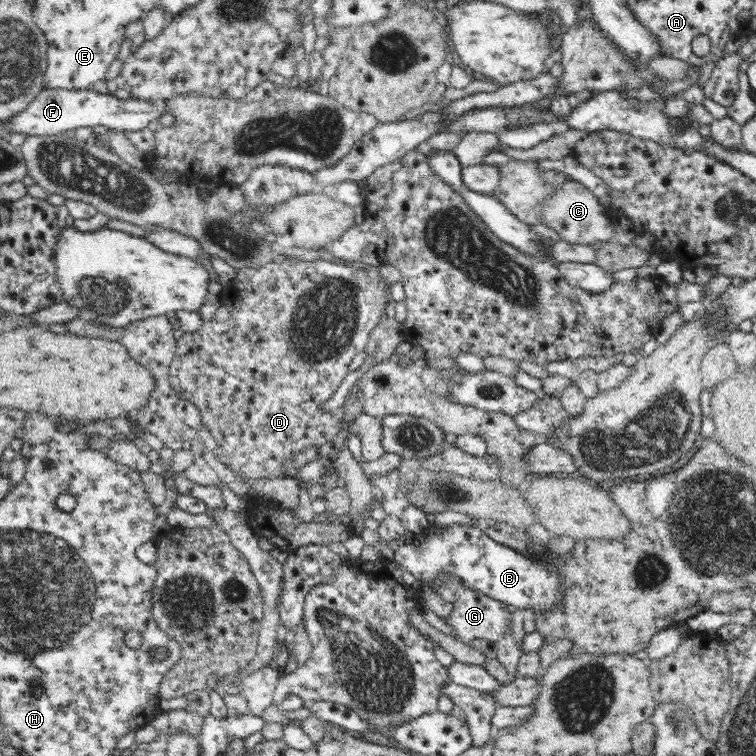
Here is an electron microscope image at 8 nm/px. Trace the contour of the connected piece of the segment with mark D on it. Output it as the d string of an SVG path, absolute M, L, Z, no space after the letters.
M295 259L273 262L262 268L242 268L238 270L233 281L223 286L220 293L221 305L229 306L232 316L216 316L204 322L200 330L192 333L184 333L177 340L175 354L169 366L169 377L174 392L184 400L189 400L198 407L201 414L201 422L220 445L224 454L224 461L232 468L234 474L239 473L243 478L253 478L257 481L264 478L293 477L298 478L298 473L285 470L285 463L290 456L302 452L304 448L315 445L320 448L326 442L331 441L339 430L342 421L336 422L332 412L324 410L324 402L332 398L336 390L340 388L342 380L349 373L348 366L355 354L363 351L368 342L368 335L379 324L381 316L386 314L386 302L394 299L391 294L390 284L386 279L382 281L379 269L376 266L367 266L367 269L355 269L353 266L340 265L324 260L314 262L300 262Z

